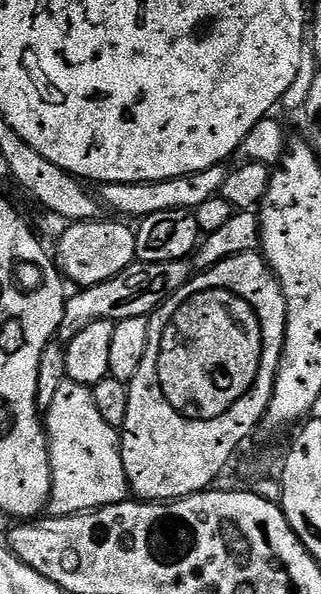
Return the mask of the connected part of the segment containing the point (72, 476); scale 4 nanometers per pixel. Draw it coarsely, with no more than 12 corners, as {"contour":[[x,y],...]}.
{"contour":[[87,385],[46,411],[53,517],[130,497],[120,433]]}

